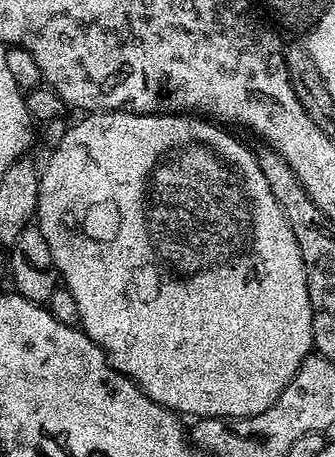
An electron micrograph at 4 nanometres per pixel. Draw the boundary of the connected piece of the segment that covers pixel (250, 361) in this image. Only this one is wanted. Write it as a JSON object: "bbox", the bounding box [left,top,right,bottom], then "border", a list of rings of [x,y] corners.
{"bbox":[35,110,314,420],"border":[[[122,110],[122,111],[120,111],[120,112],[94,112],[94,113],[92,113],[92,114],[85,114],[85,115],[82,115],[82,116],[81,116],[81,117],[80,117],[80,118],[81,118],[81,119],[82,119],[82,120],[81,120],[81,121],[79,121],[79,122],[78,122],[78,124],[72,124],[72,123],[70,123],[70,124],[69,124],[69,125],[68,125],[68,127],[66,127],[66,129],[65,129],[65,133],[64,133],[64,134],[63,134],[63,142],[59,142],[59,146],[58,146],[58,147],[57,147],[57,148],[54,148],[54,149],[52,149],[52,151],[50,151],[50,152],[49,152],[49,153],[48,153],[48,155],[49,155],[49,161],[47,161],[47,162],[46,162],[46,164],[45,164],[45,168],[44,168],[44,164],[43,164],[43,167],[42,167],[42,168],[41,168],[41,169],[40,169],[40,174],[41,174],[41,185],[40,185],[40,186],[39,186],[39,194],[38,194],[38,195],[37,195],[37,215],[36,215],[36,217],[35,217],[35,226],[36,226],[36,228],[38,228],[38,229],[39,229],[39,230],[40,230],[40,232],[41,232],[41,233],[42,233],[42,234],[43,234],[43,238],[47,238],[47,246],[51,246],[51,258],[52,258],[52,259],[53,259],[53,267],[54,267],[54,269],[56,269],[56,271],[57,271],[57,272],[58,272],[58,273],[59,273],[59,280],[60,280],[60,283],[61,283],[61,284],[62,284],[62,285],[63,285],[63,286],[64,286],[64,288],[66,288],[66,289],[67,289],[67,291],[68,291],[68,292],[69,292],[69,293],[70,293],[70,294],[71,294],[71,298],[75,298],[75,303],[76,303],[76,304],[78,304],[78,305],[79,305],[79,318],[80,318],[80,319],[81,319],[81,323],[80,323],[80,325],[79,325],[79,327],[80,327],[80,329],[81,329],[81,331],[83,331],[83,332],[86,332],[86,334],[87,334],[87,335],[88,335],[88,336],[90,336],[90,337],[91,337],[91,338],[92,338],[92,340],[94,340],[94,341],[95,341],[95,342],[96,342],[96,344],[98,344],[98,346],[99,346],[99,347],[101,347],[101,348],[102,348],[102,349],[103,349],[103,350],[104,350],[104,351],[105,351],[105,357],[106,357],[106,358],[107,358],[107,359],[108,359],[108,360],[109,360],[109,364],[110,364],[110,365],[111,365],[111,366],[115,366],[115,370],[119,370],[119,371],[120,371],[120,372],[122,372],[122,373],[123,373],[123,374],[124,374],[124,376],[129,376],[129,377],[130,377],[130,378],[132,378],[132,380],[133,380],[133,381],[134,381],[134,382],[136,382],[136,383],[137,383],[137,385],[138,385],[138,386],[139,386],[139,387],[140,387],[140,388],[141,388],[141,392],[142,392],[142,393],[143,393],[143,394],[147,394],[147,398],[151,398],[151,399],[152,399],[152,400],[154,400],[154,401],[155,401],[155,402],[159,402],[159,403],[160,403],[160,404],[162,404],[162,406],[164,406],[164,408],[169,408],[169,409],[170,409],[170,410],[172,410],[172,412],[176,412],[176,413],[178,413],[178,414],[180,414],[180,415],[181,415],[181,416],[182,416],[182,417],[185,417],[185,418],[204,418],[204,417],[206,417],[206,416],[214,416],[214,417],[215,417],[215,418],[219,418],[219,419],[220,419],[220,420],[234,420],[234,419],[235,419],[235,418],[247,418],[247,417],[248,417],[248,416],[254,416],[254,415],[255,415],[255,414],[263,414],[263,410],[267,410],[267,406],[271,406],[271,405],[272,405],[272,404],[274,404],[274,403],[275,403],[275,402],[276,402],[276,400],[277,400],[277,399],[278,399],[278,398],[279,398],[279,394],[283,394],[283,390],[284,390],[284,389],[285,389],[285,388],[286,388],[286,386],[288,386],[288,384],[289,384],[289,383],[290,383],[290,382],[291,382],[291,378],[295,378],[295,374],[296,374],[296,373],[297,373],[297,371],[298,371],[298,370],[299,370],[299,366],[300,366],[300,365],[301,365],[301,364],[302,364],[302,362],[303,362],[303,361],[305,361],[305,359],[307,359],[307,358],[308,358],[308,356],[309,356],[309,355],[311,355],[311,353],[312,353],[312,352],[313,352],[313,351],[314,351],[314,347],[313,347],[313,319],[312,319],[312,318],[311,318],[311,302],[310,302],[310,301],[309,301],[309,295],[308,295],[308,294],[307,294],[307,274],[306,274],[306,273],[305,273],[305,267],[304,267],[304,266],[303,266],[303,254],[299,254],[299,242],[295,242],[295,234],[291,234],[291,226],[290,226],[290,225],[289,225],[289,223],[288,223],[288,222],[287,222],[287,218],[286,218],[286,217],[285,217],[285,215],[284,215],[284,214],[283,214],[283,210],[282,210],[282,209],[281,209],[281,207],[280,207],[280,206],[279,206],[279,202],[277,202],[277,201],[276,201],[276,200],[275,200],[275,194],[271,194],[271,186],[267,186],[267,178],[266,178],[266,177],[265,177],[265,176],[264,176],[264,174],[263,174],[263,170],[259,170],[259,162],[258,162],[258,161],[257,161],[257,154],[256,154],[256,151],[254,151],[254,149],[253,149],[253,148],[252,148],[252,147],[251,147],[251,148],[250,148],[250,149],[249,149],[249,148],[248,148],[248,146],[247,146],[247,145],[245,145],[245,144],[240,144],[240,142],[239,142],[239,141],[237,141],[237,140],[236,140],[236,138],[235,138],[235,137],[233,137],[233,136],[232,136],[232,134],[231,134],[231,133],[229,133],[229,132],[232,132],[232,131],[229,131],[229,130],[226,130],[226,129],[225,129],[225,128],[224,128],[224,127],[222,127],[222,125],[221,125],[221,124],[220,124],[220,123],[217,123],[217,122],[214,122],[214,121],[212,121],[212,120],[210,120],[210,119],[208,119],[208,118],[202,118],[202,117],[200,117],[200,116],[198,116],[198,115],[196,115],[196,114],[174,114],[174,113],[172,113],[172,112],[126,112],[126,111],[124,111],[124,110]]]}

